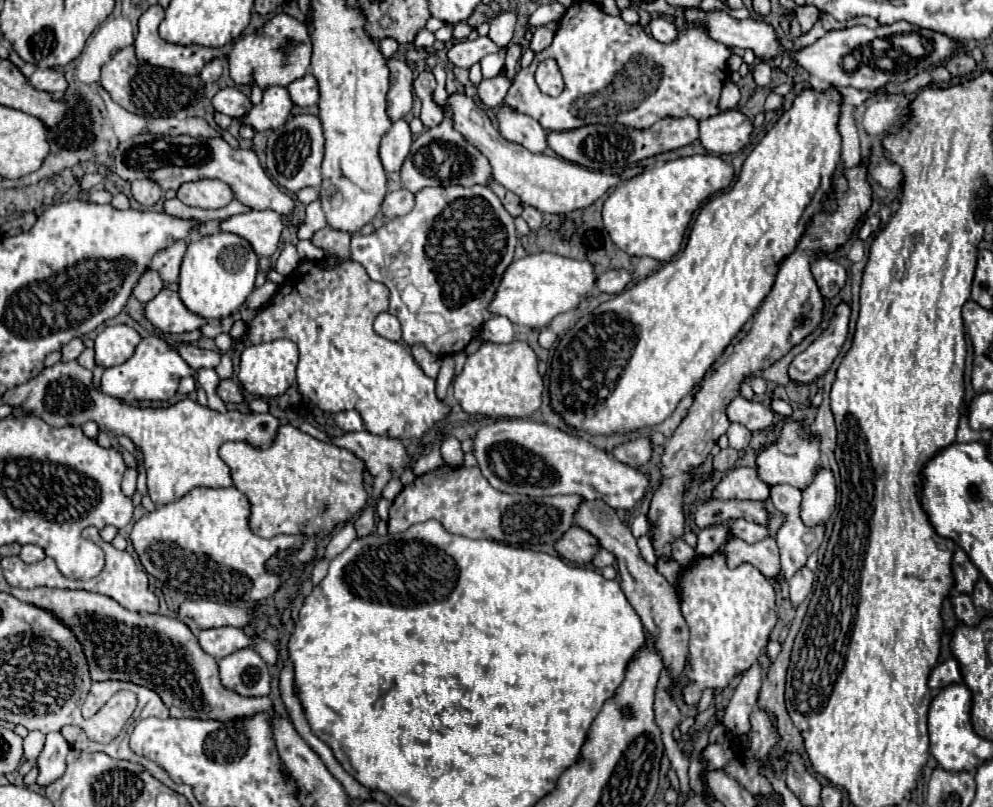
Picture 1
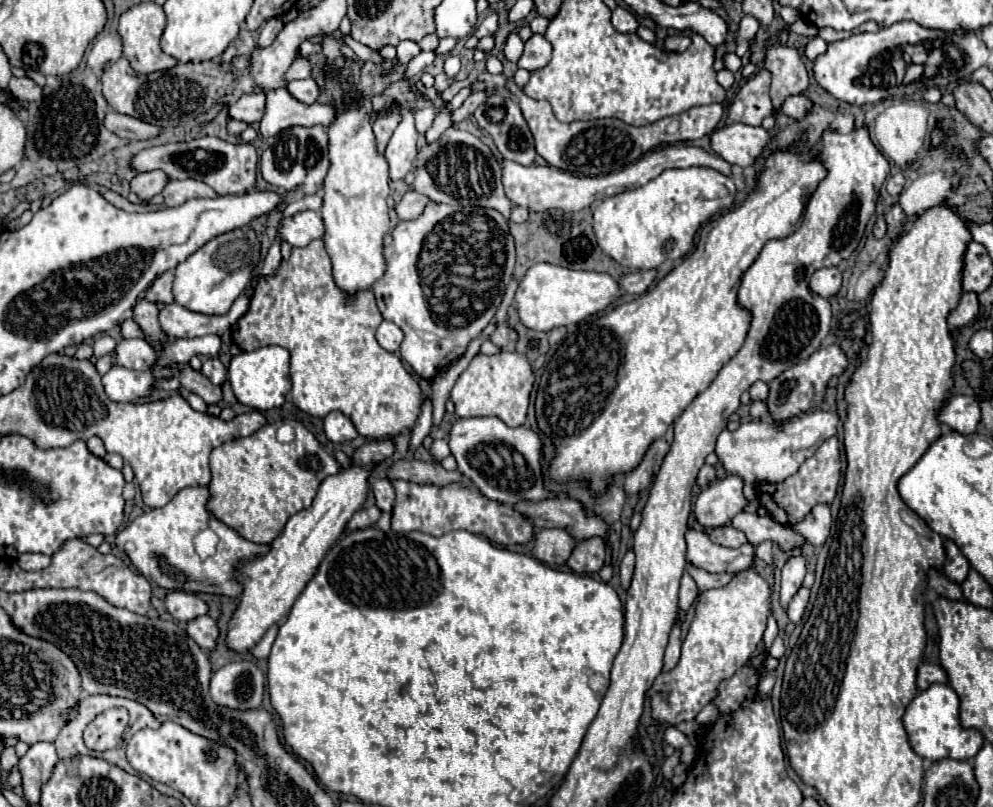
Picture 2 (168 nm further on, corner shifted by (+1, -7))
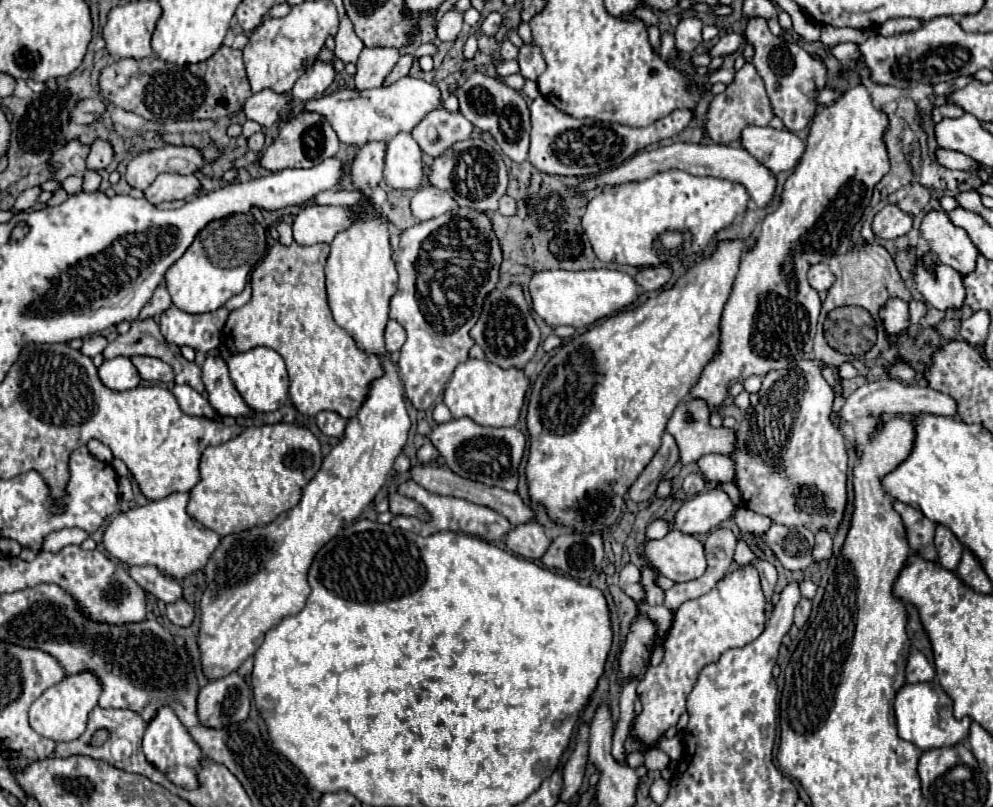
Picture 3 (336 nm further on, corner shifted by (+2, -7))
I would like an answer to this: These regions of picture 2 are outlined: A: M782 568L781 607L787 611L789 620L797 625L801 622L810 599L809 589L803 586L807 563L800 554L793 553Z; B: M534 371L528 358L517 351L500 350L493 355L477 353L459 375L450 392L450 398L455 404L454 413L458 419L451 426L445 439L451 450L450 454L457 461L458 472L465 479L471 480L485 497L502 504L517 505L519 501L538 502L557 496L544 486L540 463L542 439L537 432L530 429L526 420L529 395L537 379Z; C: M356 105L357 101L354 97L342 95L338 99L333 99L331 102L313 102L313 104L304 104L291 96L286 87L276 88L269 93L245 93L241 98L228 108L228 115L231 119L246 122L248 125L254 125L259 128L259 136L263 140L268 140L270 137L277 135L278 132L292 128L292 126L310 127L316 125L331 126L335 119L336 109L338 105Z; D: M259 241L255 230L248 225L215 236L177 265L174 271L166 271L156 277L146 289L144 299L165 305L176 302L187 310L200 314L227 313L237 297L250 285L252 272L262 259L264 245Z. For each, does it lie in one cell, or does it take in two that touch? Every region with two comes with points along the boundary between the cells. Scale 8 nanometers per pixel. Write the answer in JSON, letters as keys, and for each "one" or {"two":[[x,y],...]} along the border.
{"A":{"two":[[802,585],[790,599],[787,610]]},"B":{"two":[[458,418],[495,416],[511,426],[526,424]]},"C":{"two":[[266,93],[264,113],[258,125]]},"D":{"two":[[174,271],[171,285],[174,301]]}}

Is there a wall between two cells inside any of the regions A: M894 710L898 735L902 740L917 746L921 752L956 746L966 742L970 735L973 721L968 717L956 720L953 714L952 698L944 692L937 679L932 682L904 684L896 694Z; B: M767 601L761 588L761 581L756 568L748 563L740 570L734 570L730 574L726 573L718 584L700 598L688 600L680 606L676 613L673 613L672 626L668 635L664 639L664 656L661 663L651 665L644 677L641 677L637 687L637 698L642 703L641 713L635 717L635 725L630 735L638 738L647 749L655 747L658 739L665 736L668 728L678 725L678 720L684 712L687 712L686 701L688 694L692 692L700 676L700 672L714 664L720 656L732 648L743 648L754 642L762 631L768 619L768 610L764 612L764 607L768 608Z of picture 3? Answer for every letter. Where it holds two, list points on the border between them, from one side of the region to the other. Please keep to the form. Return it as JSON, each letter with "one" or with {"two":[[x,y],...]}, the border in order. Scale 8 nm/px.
{"A":"one","B":"one"}

